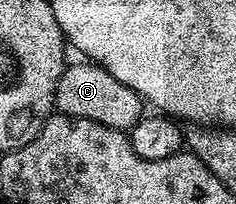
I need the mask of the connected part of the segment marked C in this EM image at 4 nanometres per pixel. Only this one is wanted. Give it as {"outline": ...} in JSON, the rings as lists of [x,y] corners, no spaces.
{"outline":[[[76,60],[73,64],[65,65],[62,76],[56,85],[55,113],[65,114],[71,118],[94,120],[98,124],[106,124],[106,128],[131,132],[134,124],[145,117],[146,103],[134,88],[126,88],[122,80],[110,76],[106,68],[97,66],[87,60]]]}

